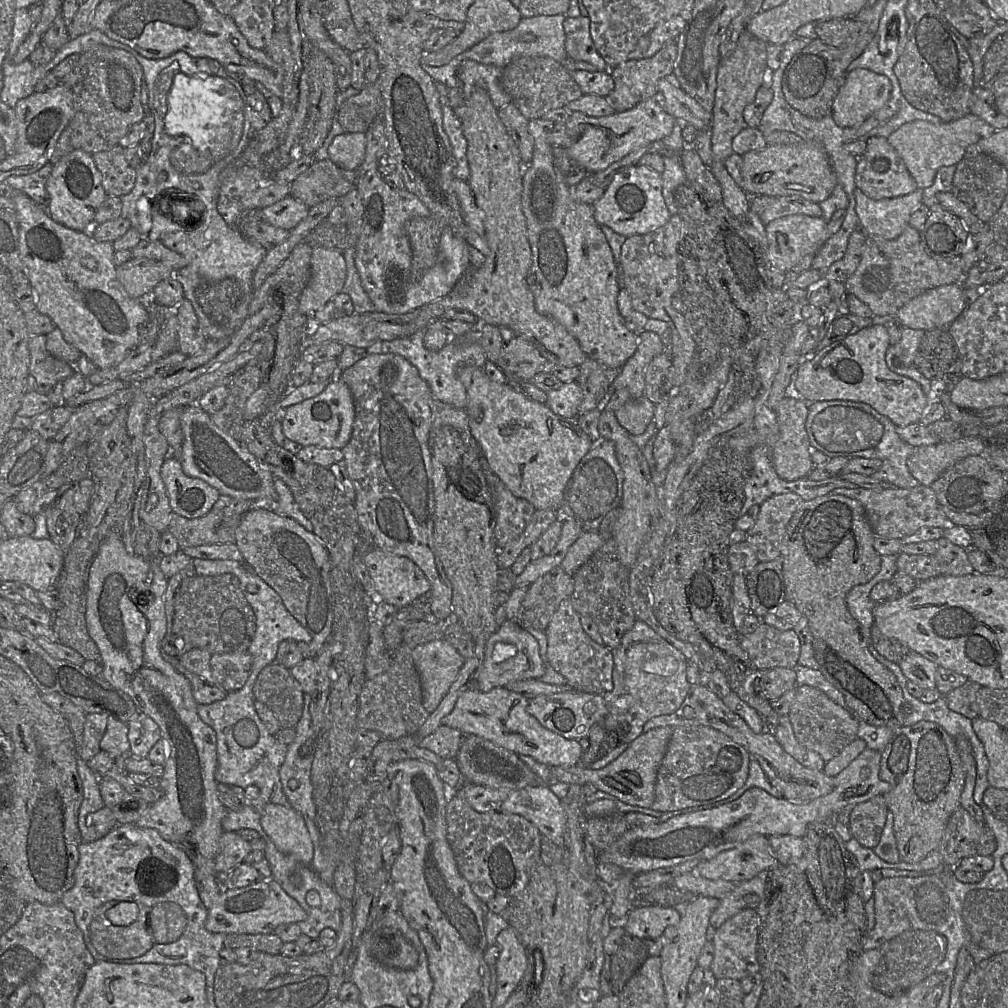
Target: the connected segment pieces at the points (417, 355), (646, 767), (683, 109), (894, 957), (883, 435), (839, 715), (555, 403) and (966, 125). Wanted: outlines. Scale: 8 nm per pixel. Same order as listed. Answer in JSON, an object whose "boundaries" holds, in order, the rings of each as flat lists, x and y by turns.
{"boundaries":[[[428,327,422,328,416,333,397,338,391,341,381,341,367,348,344,346,342,354,337,359,337,373,352,366,357,361,371,354,398,354,408,360,418,371,420,377,427,383,433,399,465,409,467,393,464,385,457,377,457,369,468,365,483,368,487,358,483,347,478,340,465,340,465,338,451,338,440,350,431,351,425,348,423,343,424,334]],[[657,727,648,732,643,732,629,744,625,752,601,769,592,769,581,763,570,766,552,766,550,771,552,772,553,780,581,786,593,784,599,790,615,796,624,803,651,808,655,798,658,769,674,729,671,727]],[[672,75,659,81,658,93,665,110,676,119,684,124,691,124,698,130,711,127,712,113,706,111,676,81,673,81]],[[935,930,905,931,883,948,883,956,871,976,872,987,886,996,903,994,933,974,946,951,947,938]],[[828,400,809,403,806,431,812,450,818,450,834,457,863,457,879,459,881,468,871,477,881,483,880,488,890,487,910,489,920,485,910,473,907,459,916,451,914,447,900,438,896,425,886,416,877,412,866,403,847,400]],[[797,685,795,687,795,697,788,717,798,742,806,749,818,753,825,762,839,755,857,738,859,719,812,686]],[[574,381,563,383,560,388,547,392,546,405,560,417,577,418,582,400,582,390,578,382]],[[972,113,952,122,933,124,916,120,903,124,888,137,888,142,904,161,914,178,918,189,924,190,933,185,940,168,958,165,964,158,966,149,980,140,991,136,995,128]]]}

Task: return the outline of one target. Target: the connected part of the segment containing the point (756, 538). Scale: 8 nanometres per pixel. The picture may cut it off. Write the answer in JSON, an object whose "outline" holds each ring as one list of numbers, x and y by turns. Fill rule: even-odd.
{"outline":[[795,493,773,496,760,505,754,526,747,531,746,541,752,546,759,562,769,562,780,557,780,543,789,521,804,500]]}

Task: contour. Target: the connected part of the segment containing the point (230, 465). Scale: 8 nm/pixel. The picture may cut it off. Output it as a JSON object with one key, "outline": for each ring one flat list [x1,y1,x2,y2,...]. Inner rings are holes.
{"outline":[[198,404,182,408,180,426,183,433,181,465,187,475,202,479,221,495,228,495,232,499,251,500,260,505,274,503,274,476,239,441,217,427,210,414]]}

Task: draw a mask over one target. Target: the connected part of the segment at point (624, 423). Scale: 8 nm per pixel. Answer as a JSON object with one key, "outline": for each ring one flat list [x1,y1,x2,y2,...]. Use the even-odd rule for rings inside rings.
{"outline":[[646,396,629,399,618,410,615,416,619,424,631,435,644,433,647,426,654,419,655,404]]}

